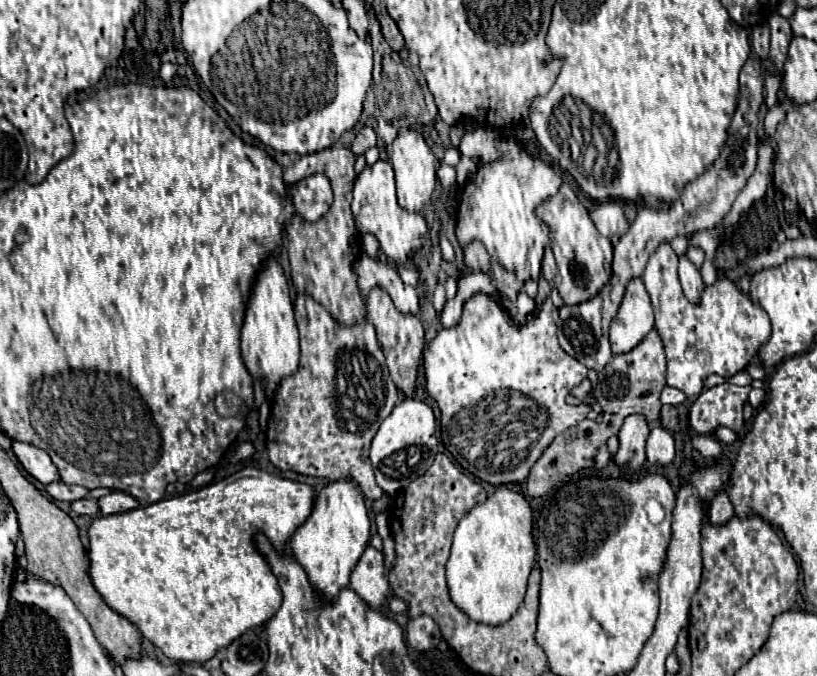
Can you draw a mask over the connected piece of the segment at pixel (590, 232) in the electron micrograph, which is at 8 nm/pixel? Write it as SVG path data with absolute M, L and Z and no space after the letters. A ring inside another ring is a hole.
M567 183L561 185L561 189L555 197L545 201L537 209L537 215L550 228L550 246L555 253L555 261L557 261L555 287L557 287L561 299L565 301L565 305L577 305L577 303L589 301L609 281L609 269L611 278L612 243L608 238L597 233L597 229L593 227L593 221L589 219L587 209L581 205L575 191Z

